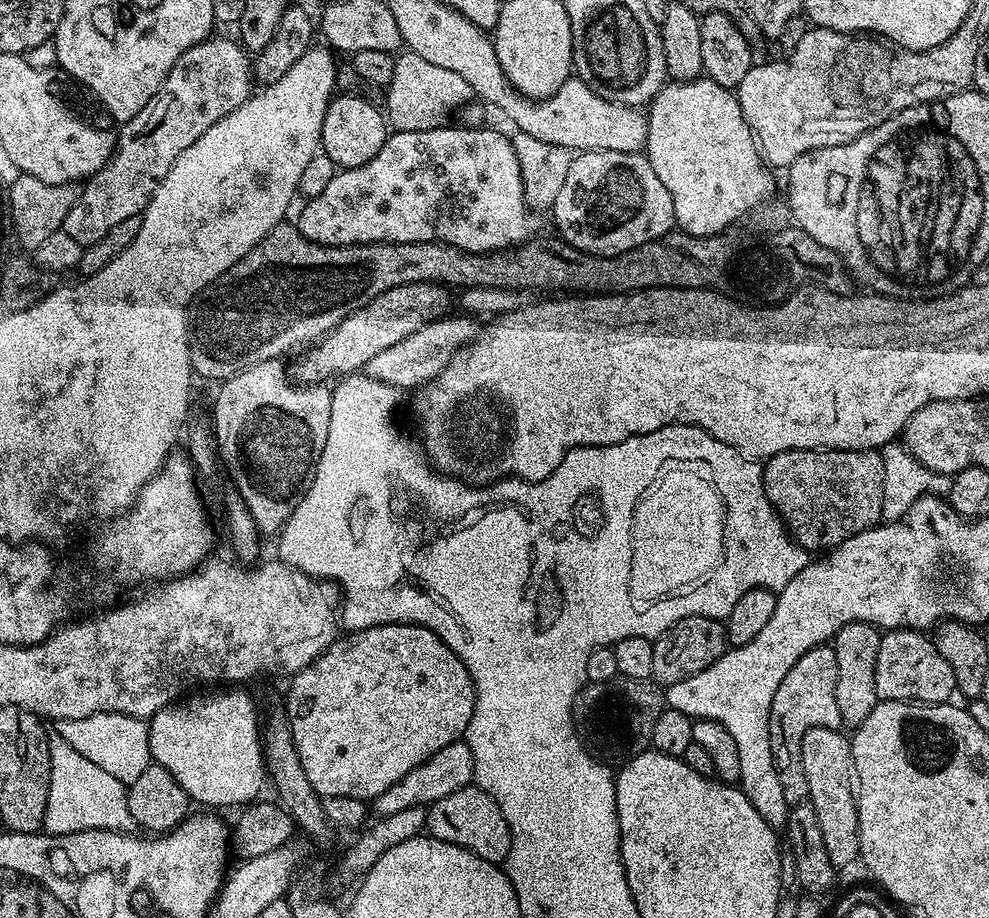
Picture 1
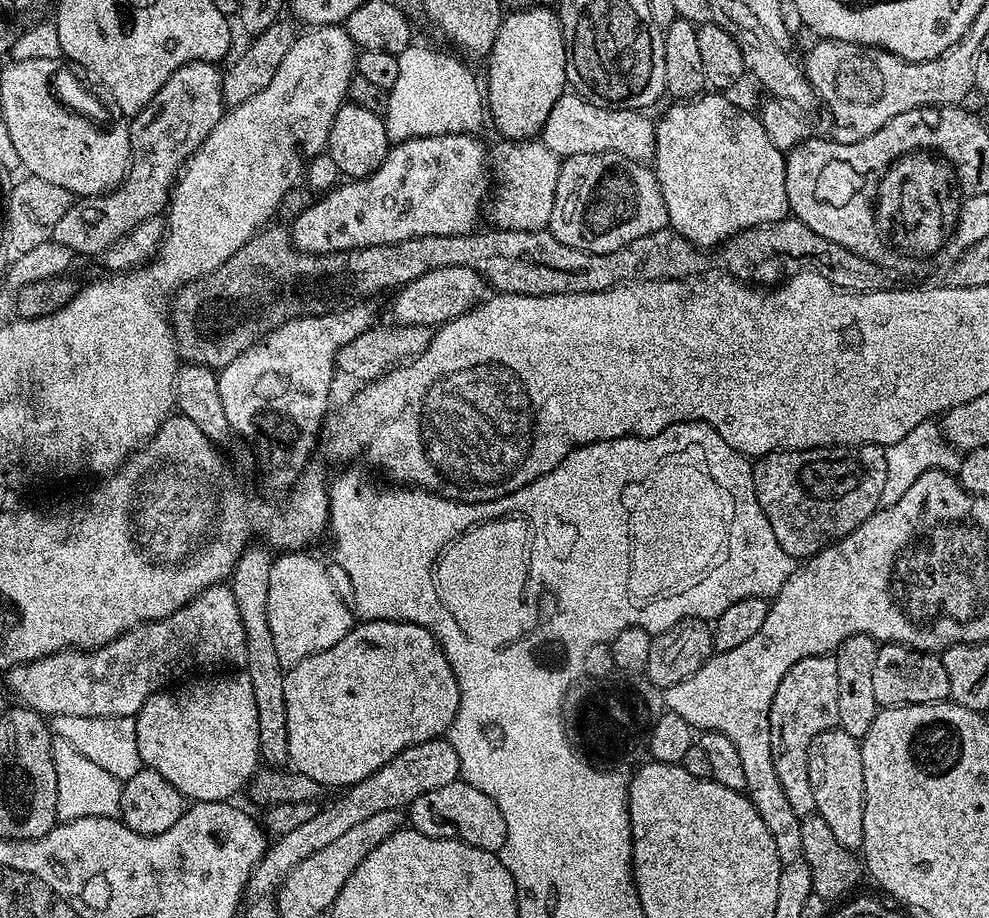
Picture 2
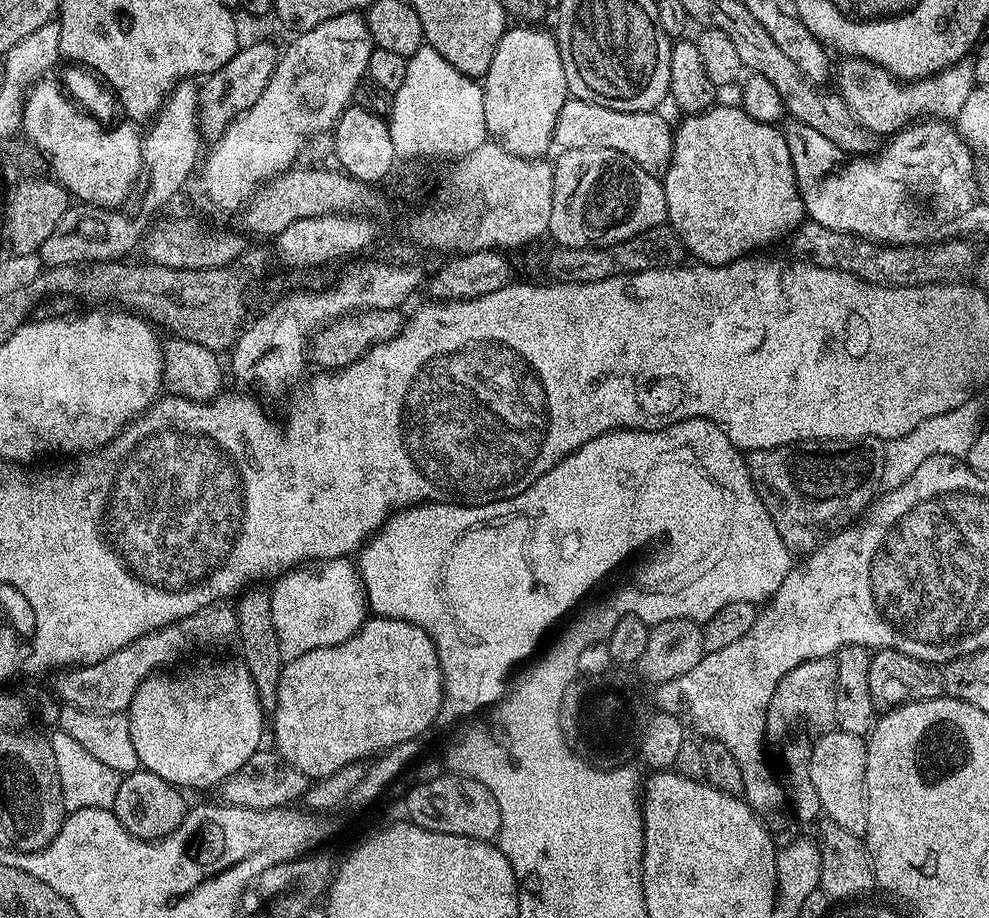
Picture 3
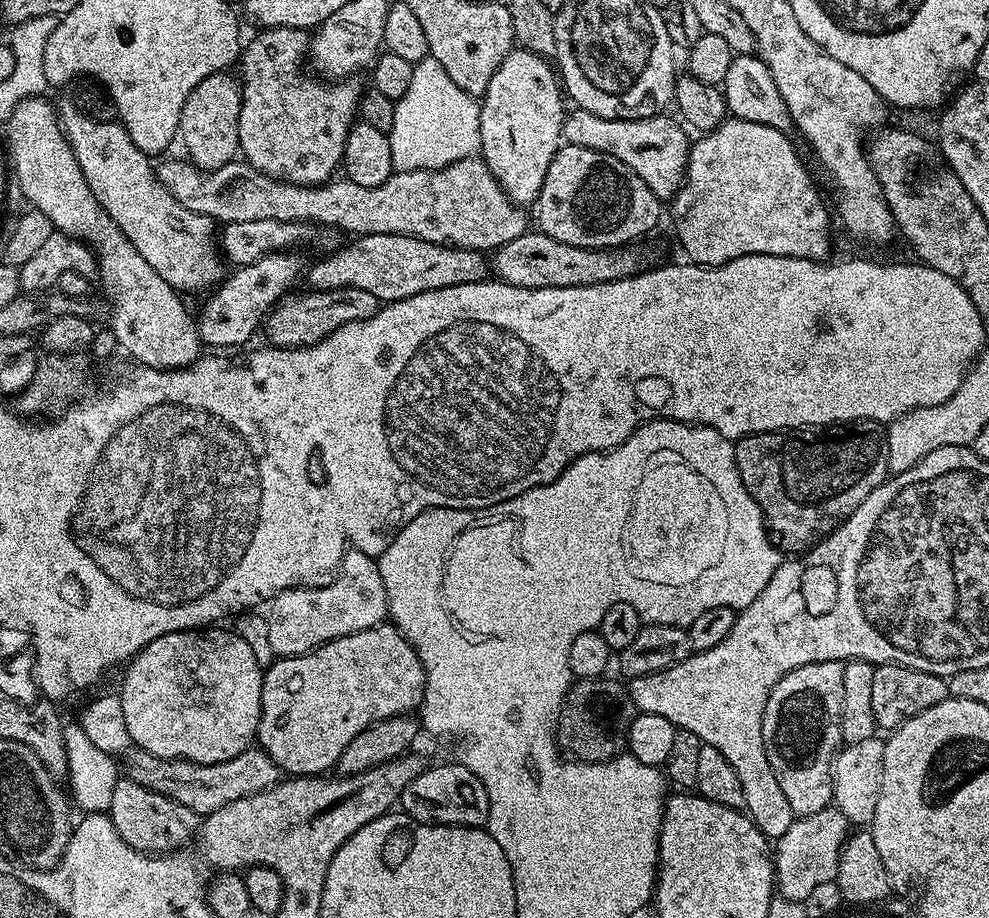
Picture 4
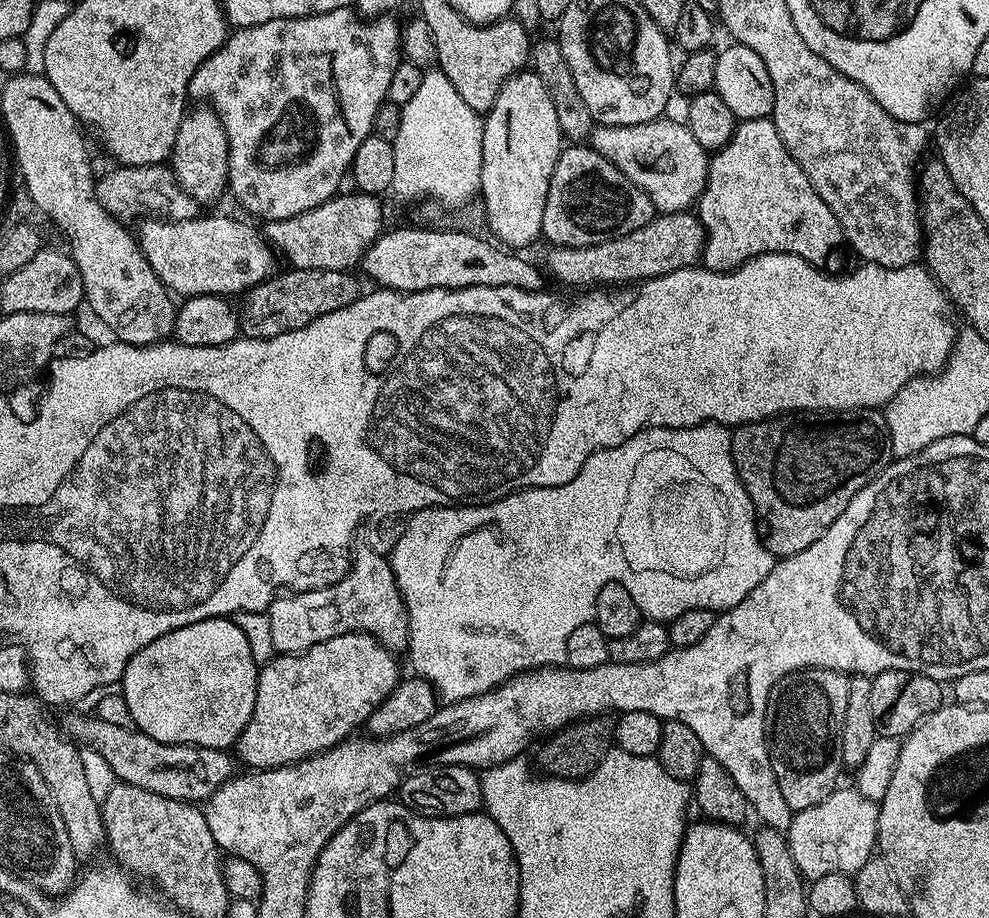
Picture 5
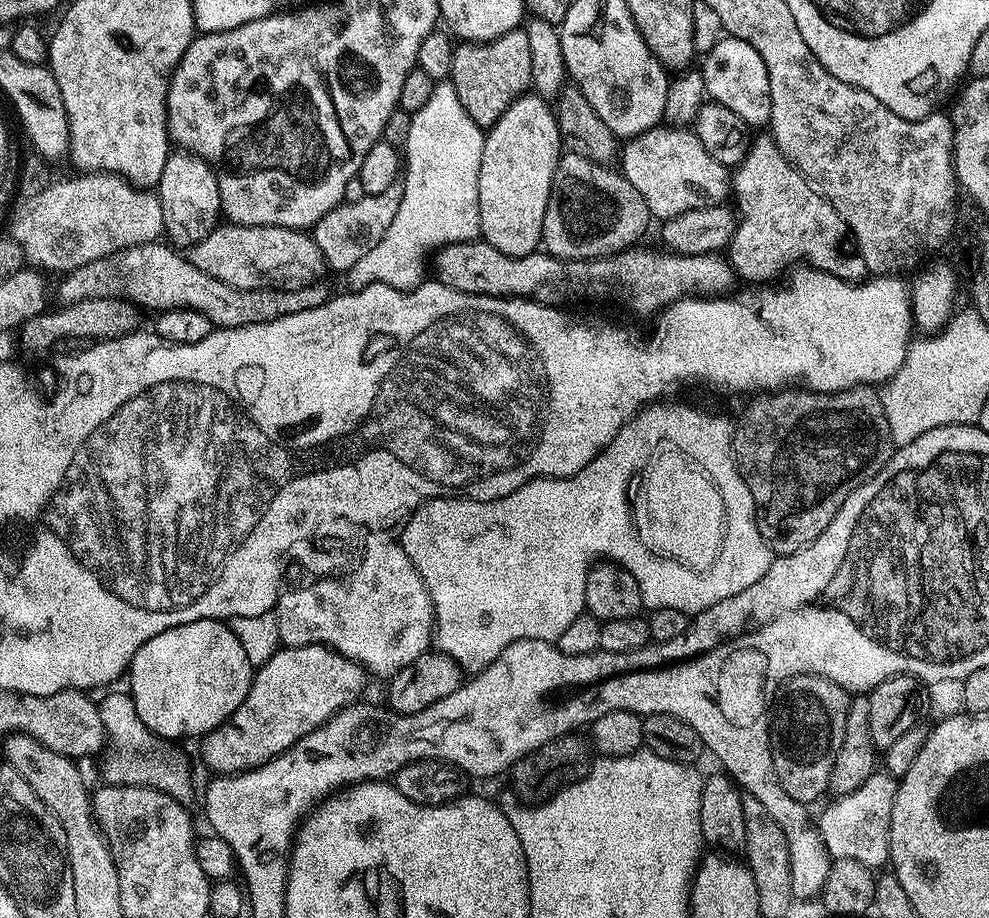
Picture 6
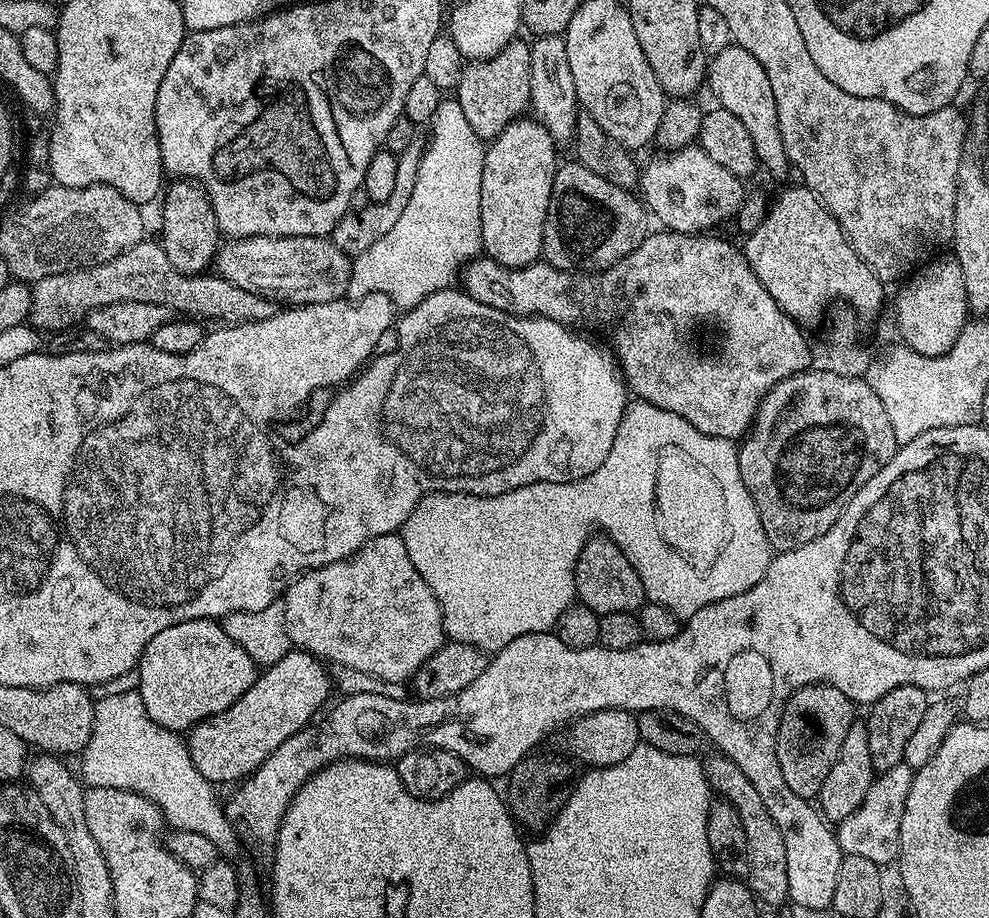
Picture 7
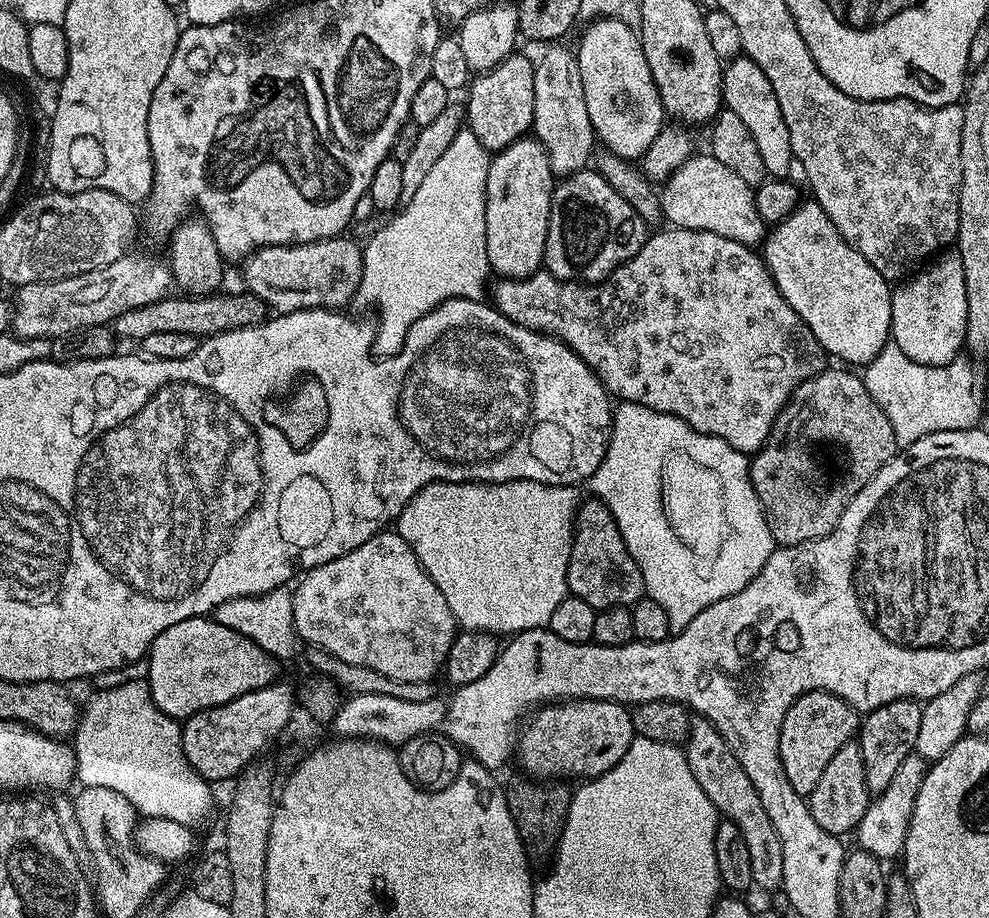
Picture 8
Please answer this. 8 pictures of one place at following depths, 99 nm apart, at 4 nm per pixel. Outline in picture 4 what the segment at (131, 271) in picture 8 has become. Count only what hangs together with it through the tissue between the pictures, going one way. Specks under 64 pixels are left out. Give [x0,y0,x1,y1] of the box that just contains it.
[266,288,382,348]

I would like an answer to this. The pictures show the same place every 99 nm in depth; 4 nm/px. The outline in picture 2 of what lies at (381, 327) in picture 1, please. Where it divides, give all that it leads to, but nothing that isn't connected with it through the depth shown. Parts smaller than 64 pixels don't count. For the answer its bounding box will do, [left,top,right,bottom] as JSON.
[392,266,489,329]

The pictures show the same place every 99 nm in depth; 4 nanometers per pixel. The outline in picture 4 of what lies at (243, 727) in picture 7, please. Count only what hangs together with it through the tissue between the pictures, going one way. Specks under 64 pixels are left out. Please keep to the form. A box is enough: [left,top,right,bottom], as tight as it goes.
[256,622,424,777]

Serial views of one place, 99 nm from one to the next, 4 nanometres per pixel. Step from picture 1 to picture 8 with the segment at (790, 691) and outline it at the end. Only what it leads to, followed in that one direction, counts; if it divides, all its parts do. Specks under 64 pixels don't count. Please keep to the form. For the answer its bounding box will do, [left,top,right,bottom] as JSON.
[780,692,862,798]

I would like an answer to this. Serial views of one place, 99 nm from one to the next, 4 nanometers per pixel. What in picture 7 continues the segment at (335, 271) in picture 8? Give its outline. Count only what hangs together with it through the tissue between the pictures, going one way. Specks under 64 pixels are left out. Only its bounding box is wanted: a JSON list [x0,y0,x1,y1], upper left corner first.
[215,236,352,306]

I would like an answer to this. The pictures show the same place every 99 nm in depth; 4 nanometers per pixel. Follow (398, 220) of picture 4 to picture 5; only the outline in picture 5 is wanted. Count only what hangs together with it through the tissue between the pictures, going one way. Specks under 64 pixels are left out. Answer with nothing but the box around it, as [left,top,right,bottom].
[96,164,198,222]

